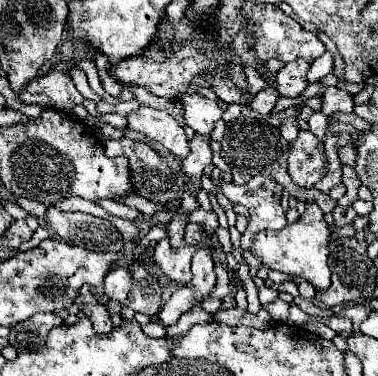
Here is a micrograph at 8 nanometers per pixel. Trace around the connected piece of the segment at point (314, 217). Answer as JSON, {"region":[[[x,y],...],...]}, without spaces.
{"region":[[[306,202],[306,212],[298,218],[298,222],[288,224],[284,230],[262,230],[256,234],[250,252],[268,268],[296,274],[310,284],[316,286],[316,290],[326,290],[330,286],[330,268],[328,268],[328,238],[330,238],[330,226],[324,220],[324,212],[314,204]]]}

